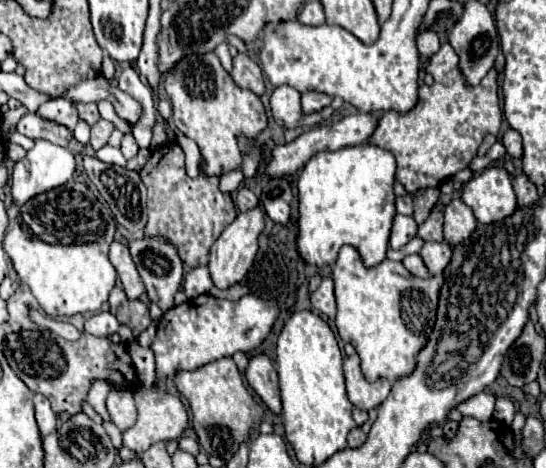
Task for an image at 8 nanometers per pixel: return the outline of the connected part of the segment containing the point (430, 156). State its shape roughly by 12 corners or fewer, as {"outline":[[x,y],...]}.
{"outline":[[446,42],[434,84],[368,140],[410,194],[468,168],[502,124],[496,68],[478,86]]}

